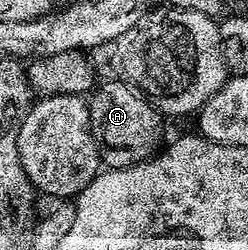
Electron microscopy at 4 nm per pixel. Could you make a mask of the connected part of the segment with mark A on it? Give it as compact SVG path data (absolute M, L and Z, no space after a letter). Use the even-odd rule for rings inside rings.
M122 79L96 84L89 94L87 106L93 139L99 148L100 162L108 169L124 169L140 165L155 156L159 145L161 114L138 89Z

